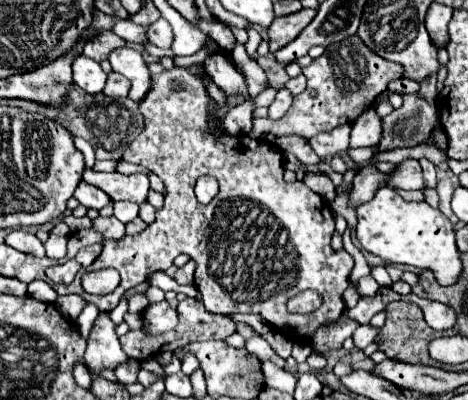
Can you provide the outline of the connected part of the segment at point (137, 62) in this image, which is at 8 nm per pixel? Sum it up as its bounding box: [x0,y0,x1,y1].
[108,46,150,102]

